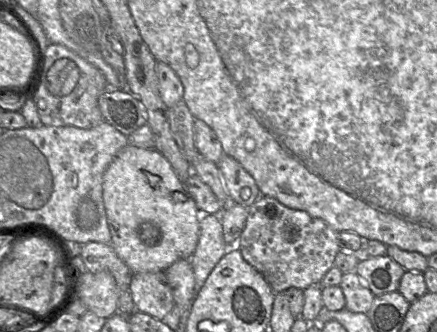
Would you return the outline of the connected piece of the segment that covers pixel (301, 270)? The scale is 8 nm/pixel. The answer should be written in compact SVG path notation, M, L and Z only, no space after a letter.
M261 195L248 208L238 248L245 261L263 275L275 293L291 287L305 290L311 285L320 285L341 250L339 232L329 223L266 195Z

